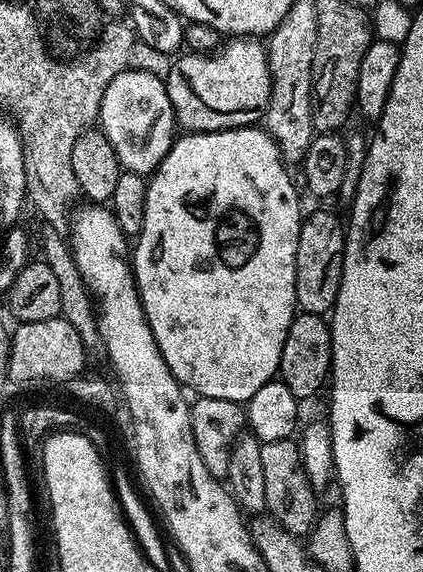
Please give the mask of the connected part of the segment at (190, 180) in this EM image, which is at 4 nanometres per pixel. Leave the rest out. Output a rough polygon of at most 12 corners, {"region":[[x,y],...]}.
{"region":[[266,127],[180,135],[135,289],[169,370],[276,379],[305,219]]}

